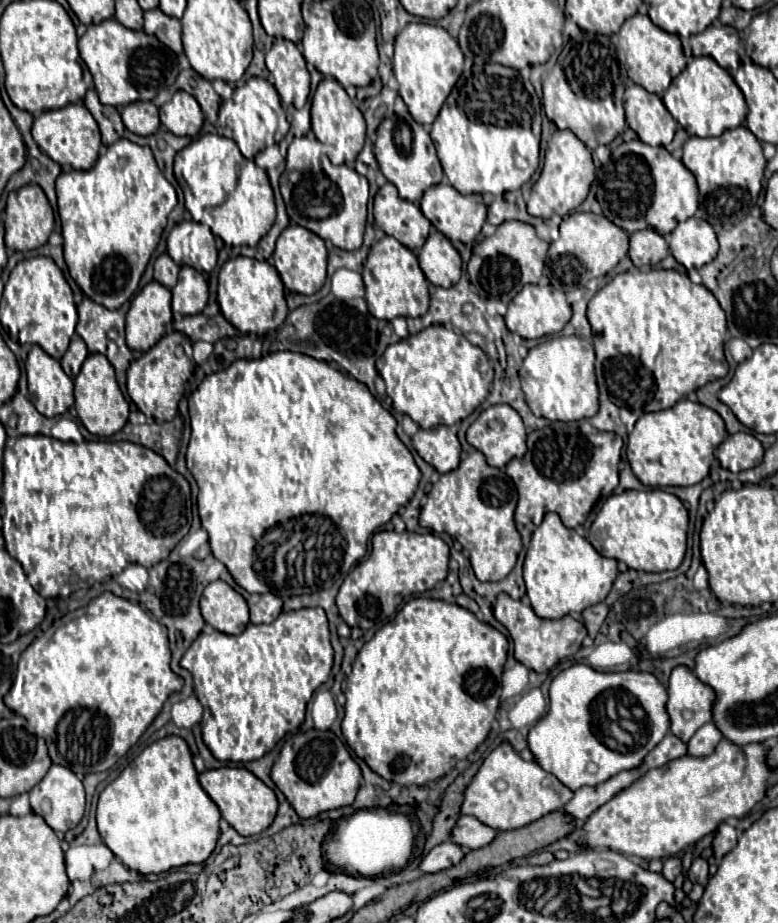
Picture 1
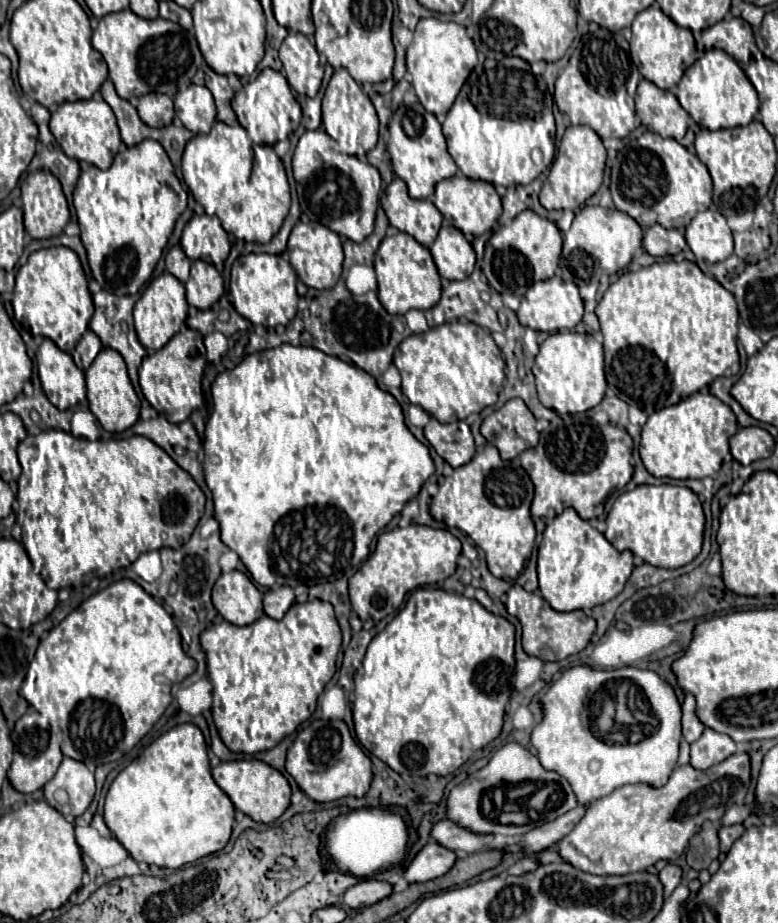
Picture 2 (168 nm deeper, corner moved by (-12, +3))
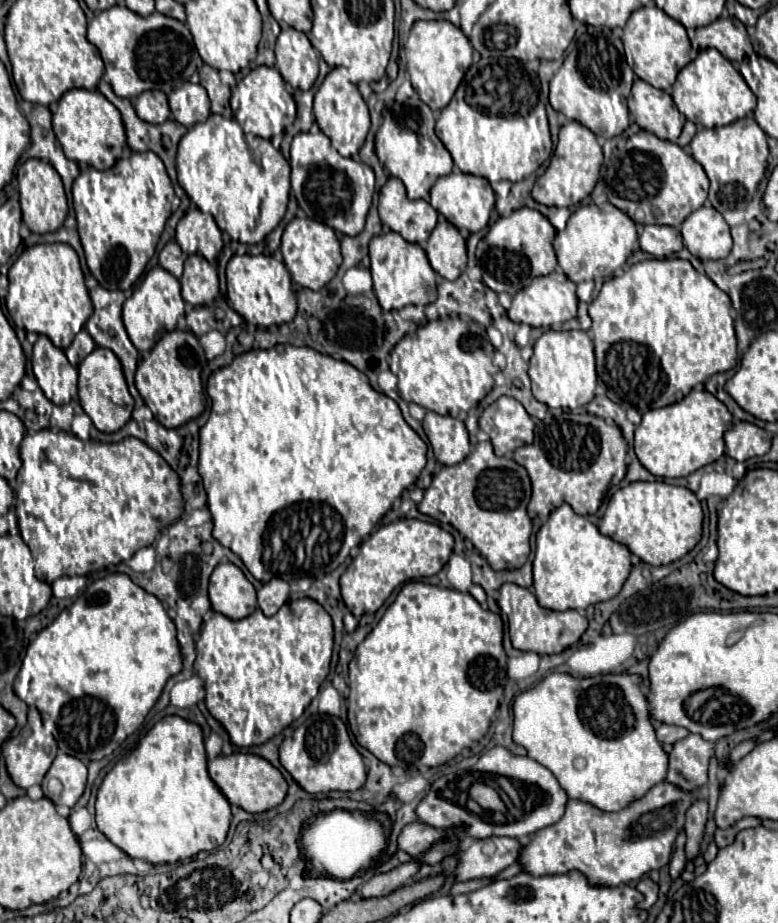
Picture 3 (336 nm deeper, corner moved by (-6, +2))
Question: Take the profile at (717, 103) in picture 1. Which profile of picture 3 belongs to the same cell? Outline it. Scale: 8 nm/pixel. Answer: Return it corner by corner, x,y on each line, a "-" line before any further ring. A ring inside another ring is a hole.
703,49
699,53
699,57
695,61
691,61
687,67
683,67
677,75
677,81
673,83
673,91
671,97
677,105
677,109
693,123
701,123
703,127
721,127
721,125
729,125
737,119
743,119
745,115
749,115
749,111
753,111
755,107
755,95
751,93
749,85
745,83
745,79
741,77
741,73
731,65
729,59
725,59
717,49

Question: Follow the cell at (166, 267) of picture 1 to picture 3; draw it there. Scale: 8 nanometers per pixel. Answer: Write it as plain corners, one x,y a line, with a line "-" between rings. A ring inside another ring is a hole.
169,241
169,243
161,249
161,253
159,253
159,263
161,263
161,267
165,267
167,271
171,271
175,277
181,277
185,259
187,259
187,255
181,251
181,247
177,247
175,241

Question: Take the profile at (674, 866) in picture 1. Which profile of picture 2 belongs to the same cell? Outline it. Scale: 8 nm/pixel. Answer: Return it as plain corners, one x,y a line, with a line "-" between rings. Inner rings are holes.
667,864
661,872
659,872
659,878
661,878
661,882
663,882
663,888
665,888
665,898
681,884
681,880
683,880
683,870
681,870
681,866
677,866
677,864

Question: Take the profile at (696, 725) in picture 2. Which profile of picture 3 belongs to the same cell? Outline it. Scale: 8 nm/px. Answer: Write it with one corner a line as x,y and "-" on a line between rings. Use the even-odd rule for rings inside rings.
665,723
657,727
659,743
675,743
677,739
683,739
685,735
689,735
689,731
685,731
685,727
673,727
673,725
665,725

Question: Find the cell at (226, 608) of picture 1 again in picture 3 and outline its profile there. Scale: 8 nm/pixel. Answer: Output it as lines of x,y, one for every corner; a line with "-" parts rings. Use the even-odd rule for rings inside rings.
219,563
209,579
211,607
229,619
243,619
257,609
255,587
233,563

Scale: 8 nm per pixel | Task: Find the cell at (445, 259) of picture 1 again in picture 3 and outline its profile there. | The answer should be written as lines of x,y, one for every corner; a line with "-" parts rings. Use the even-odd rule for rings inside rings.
439,217
425,251
431,267
449,281
455,281
467,265
465,239
445,217

